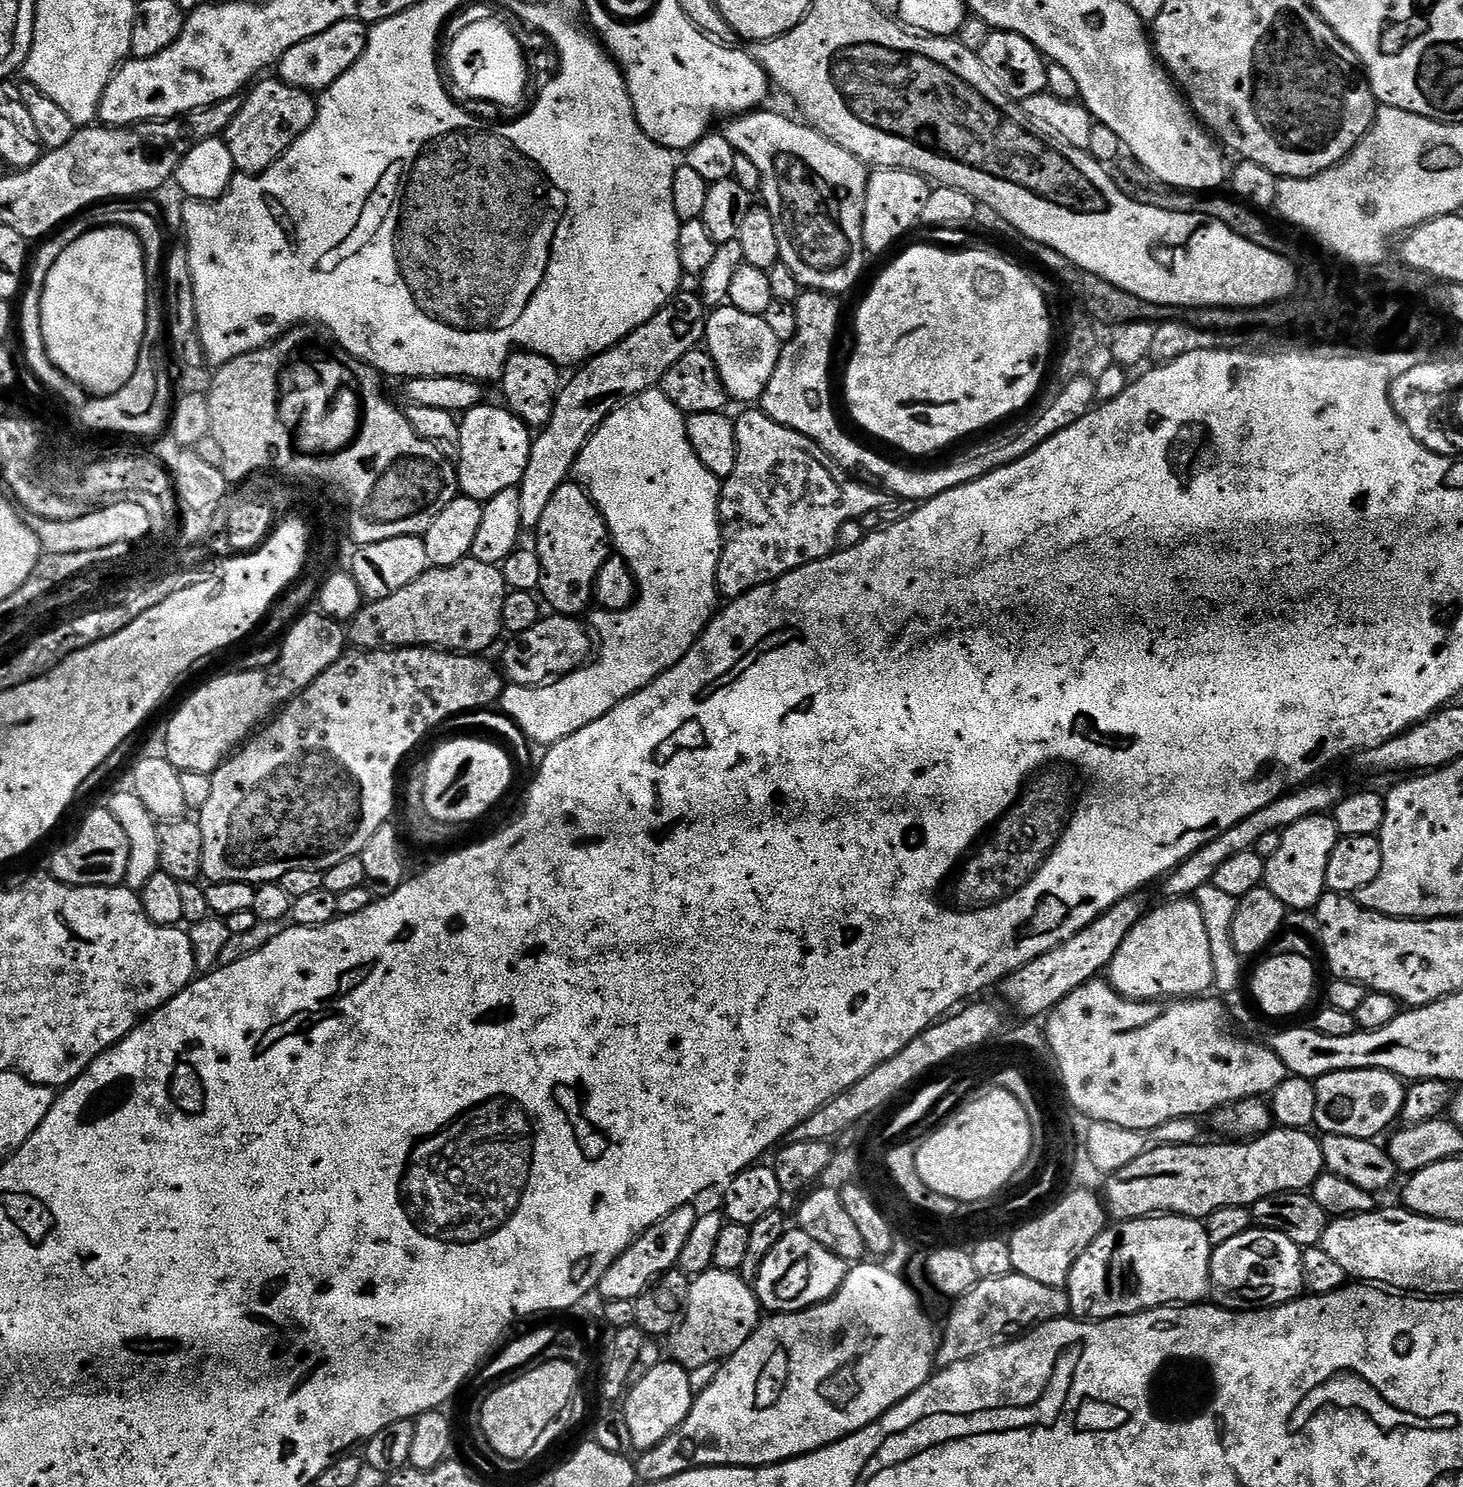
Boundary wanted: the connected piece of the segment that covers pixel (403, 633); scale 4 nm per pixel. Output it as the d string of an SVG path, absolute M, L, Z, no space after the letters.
M474 559L454 562L445 568L429 567L410 586L394 590L390 598L382 598L361 604L358 614L347 621L346 636L353 649L361 652L383 652L385 648L435 648L446 652L484 654L487 648L504 632L502 602L509 594L504 575L495 564L478 562Z

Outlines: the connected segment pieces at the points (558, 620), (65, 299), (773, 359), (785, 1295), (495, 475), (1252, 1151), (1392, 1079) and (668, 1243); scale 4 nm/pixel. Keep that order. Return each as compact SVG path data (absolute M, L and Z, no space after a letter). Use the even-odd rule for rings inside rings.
M545 615L534 627L524 632L524 645L521 648L516 644L510 645L505 650L504 657L498 660L505 681L517 689L527 690L559 680L561 676L568 676L583 668L593 655L594 640L586 624L584 629L582 621L574 616Z
M93 227L86 234L82 234L82 238L78 238L70 246L66 246L66 250L62 250L58 262L54 262L54 266L46 278L46 286L42 294L42 338L50 362L54 362L54 366L58 366L58 370L62 370L62 374L67 380L71 380L73 384L83 388L85 393L92 396L109 396L118 390L122 390L122 386L126 386L126 382L130 382L130 374L134 374L134 370L138 366L138 358L145 351L146 337L150 332L150 329L146 326L148 291L146 290L146 266L144 265L142 246L129 228L103 227Z
M731 306L715 309L707 317L704 325L703 343L706 345L706 351L712 356L716 373L719 374L722 386L728 392L729 397L733 401L741 400L744 406L759 401L760 396L770 382L770 374L774 374L774 366L778 366L778 358L782 347L778 342L778 338L774 338L773 332L770 331L770 326L766 326L764 317L755 316L754 314L742 314L742 310Z
M789 1230L782 1242L766 1254L766 1262L762 1262L762 1270L754 1281L754 1291L765 1313L801 1312L803 1308L813 1308L823 1300L829 1300L847 1279L849 1271L849 1265L842 1258L818 1246L810 1234Z
M491 402L477 404L475 408L463 413L460 420L462 450L456 464L458 488L463 495L481 502L494 498L494 494L502 494L502 490L519 488L522 474L526 474L526 462L530 462L530 450L534 439L528 425L521 422L515 414L509 412L507 407L497 404L491 404Z
M1279 1126L1273 1127L1271 1130L1257 1135L1255 1138L1245 1139L1243 1142L1232 1142L1236 1144L1204 1144L1205 1142L1197 1142L1195 1144L1165 1144L1163 1146L1153 1146L1147 1152L1143 1152L1138 1158L1134 1158L1134 1162L1130 1162L1130 1166L1122 1166L1122 1170L1111 1173L1107 1177L1108 1180L1104 1184L1104 1192L1102 1191L1102 1199L1106 1205L1106 1212L1113 1221L1123 1222L1126 1220L1141 1220L1143 1216L1154 1216L1157 1214L1175 1214L1178 1216L1190 1216L1193 1218L1207 1218L1213 1210L1222 1210L1222 1206L1242 1206L1249 1207L1254 1202L1258 1202L1267 1196L1273 1196L1279 1192L1302 1192L1311 1189L1316 1179L1325 1171L1324 1159L1322 1158L1322 1150L1320 1149L1320 1141L1311 1131L1290 1130Z
M1381 1068L1370 1070L1342 1070L1334 1074L1326 1074L1314 1081L1318 1094L1315 1127L1324 1134L1346 1134L1346 1138L1362 1138L1363 1140L1376 1140L1384 1131L1387 1133L1393 1127L1392 1123L1400 1120L1400 1111L1404 1108L1405 1081L1393 1072Z
M687 1204L670 1214L666 1214L666 1218L654 1222L654 1226L650 1226L650 1230L643 1232L612 1263L610 1270L606 1270L606 1274L602 1274L598 1285L599 1295L604 1295L603 1299L605 1301L635 1301L642 1293L649 1291L661 1276L666 1275L669 1270L677 1267L688 1235L694 1231L694 1222L698 1215L697 1209L694 1209L695 1207L692 1204Z

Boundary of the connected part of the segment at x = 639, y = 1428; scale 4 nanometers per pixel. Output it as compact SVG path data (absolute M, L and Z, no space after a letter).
M675 1362L667 1363L654 1365L640 1381L637 1379L627 1389L623 1397L622 1407L626 1422L630 1425L630 1442L637 1453L650 1451L667 1436L674 1434L674 1430L678 1430L682 1422L686 1422L692 1409L694 1393L688 1377L689 1369Z

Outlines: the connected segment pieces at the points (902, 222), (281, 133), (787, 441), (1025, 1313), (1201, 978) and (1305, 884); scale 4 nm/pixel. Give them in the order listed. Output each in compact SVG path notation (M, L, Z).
M882 168L873 171L868 177L864 198L864 221L862 238L864 251L880 256L899 236L904 236L912 227L920 224L922 206L930 191L929 181L917 172L904 172L900 168Z
M279 78L263 80L243 97L242 110L238 110L234 122L230 122L223 134L237 173L246 176L259 176L267 170L311 126L318 107L317 97L311 92L290 86Z
M752 406L734 420L736 461L734 474L723 481L720 490L720 527L722 543L716 571L716 591L721 597L744 596L763 584L772 584L807 564L813 564L837 551L838 530L851 520L861 520L870 510L886 502L885 493L843 472L806 434L790 430L759 407Z
M1011 1271L1002 1278L984 1278L975 1288L955 1301L944 1324L944 1336L939 1337L935 1363L940 1368L949 1368L958 1362L966 1362L986 1350L1000 1348L1020 1339L1029 1330L1041 1324L1069 1315L1068 1294L1064 1288L1042 1286L1034 1278L1020 1276Z
M1195 899L1168 900L1153 907L1140 919L1138 926L1126 934L1126 942L1118 946L1111 964L1106 969L1106 979L1115 992L1128 1000L1163 1000L1165 998L1200 998L1213 987L1214 962L1211 961L1210 938L1206 932L1202 912Z
M1321 814L1302 818L1302 822L1294 822L1294 826L1284 829L1282 833L1282 846L1278 846L1278 851L1264 865L1264 883L1263 887L1269 888L1278 898L1285 909L1292 910L1297 908L1298 911L1304 912L1315 909L1316 903L1324 896L1326 891L1326 866L1330 862L1330 854L1334 850L1336 841L1341 837L1340 832L1336 829L1336 824L1331 815Z

